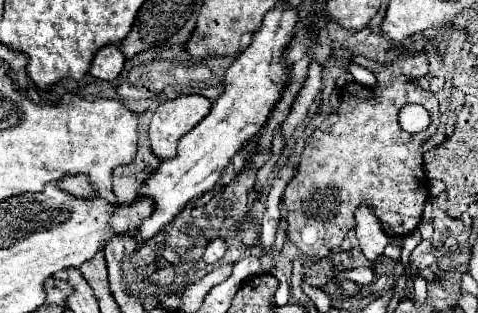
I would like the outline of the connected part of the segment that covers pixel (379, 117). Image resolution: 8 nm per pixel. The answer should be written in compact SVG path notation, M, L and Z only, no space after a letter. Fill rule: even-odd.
M401 54L389 64L373 62L363 56L351 56L351 62L365 66L365 68L379 68L377 84L373 88L361 86L357 82L349 82L341 88L341 104L337 110L323 120L323 124L313 132L307 140L305 150L299 160L297 176L289 182L283 194L283 204L287 210L287 238L295 244L305 256L323 258L333 248L337 248L347 232L355 226L355 210L359 204L369 204L377 218L383 224L383 230L389 236L409 236L421 222L421 214L425 202L429 198L429 180L423 170L423 152L421 146L435 136L439 126L439 102L433 92L423 90L415 84L421 74L429 72L429 56L427 54ZM405 104L421 104L431 112L431 126L421 134L407 134L399 126L399 110Z

